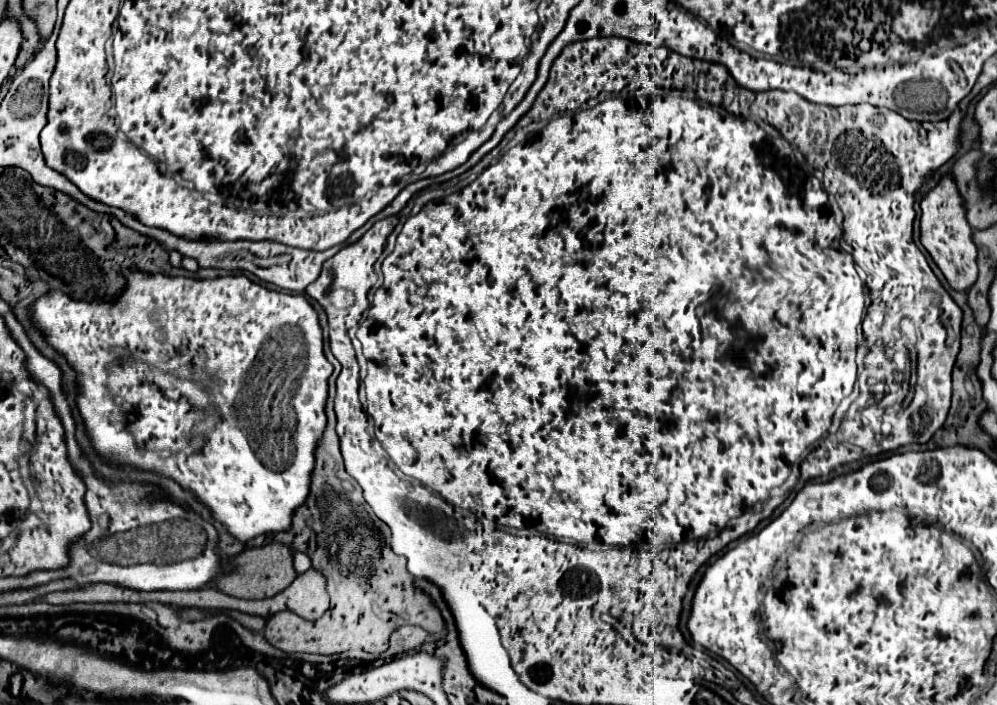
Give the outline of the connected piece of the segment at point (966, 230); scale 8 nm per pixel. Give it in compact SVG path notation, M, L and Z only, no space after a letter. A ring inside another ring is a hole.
M951 175L943 177L941 183L927 193L921 201L921 243L939 265L953 289L967 289L977 279L977 247L971 241L971 227L965 219L963 199L955 187Z

